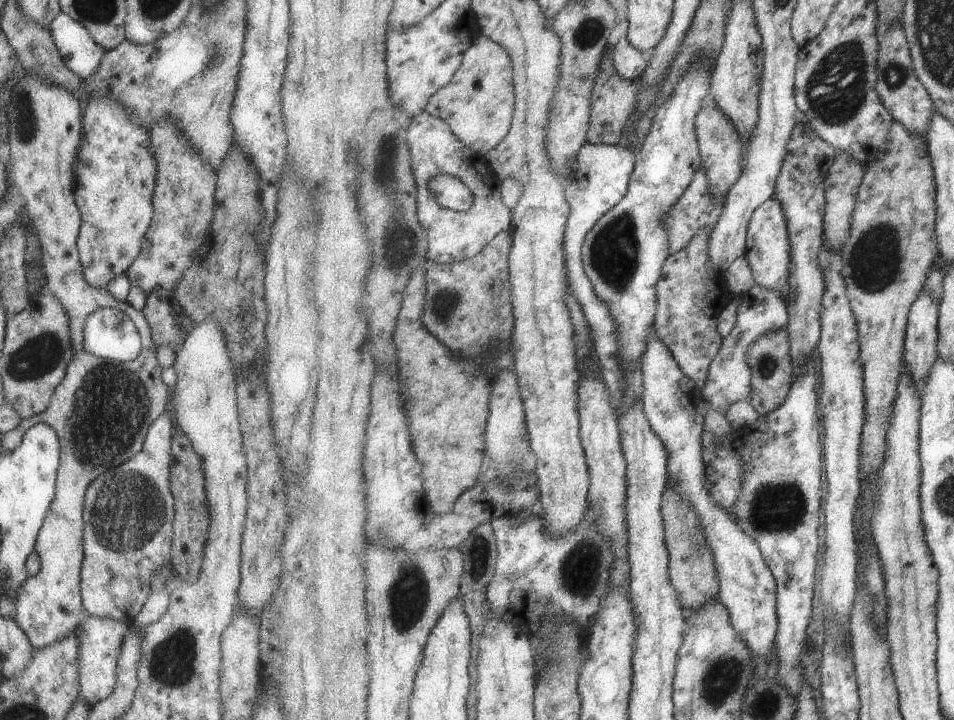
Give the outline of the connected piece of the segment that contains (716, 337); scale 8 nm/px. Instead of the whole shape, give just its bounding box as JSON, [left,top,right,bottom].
[654,228,735,390]

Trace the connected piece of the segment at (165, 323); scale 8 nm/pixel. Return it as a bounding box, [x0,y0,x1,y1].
[141,287,189,349]

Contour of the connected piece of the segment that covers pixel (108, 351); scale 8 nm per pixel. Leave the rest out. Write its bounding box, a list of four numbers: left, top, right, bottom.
[82,309,140,362]

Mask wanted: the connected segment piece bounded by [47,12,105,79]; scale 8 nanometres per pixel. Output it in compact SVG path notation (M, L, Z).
M59 12L47 29L65 68L80 79L94 72L105 50L93 42L82 24Z

